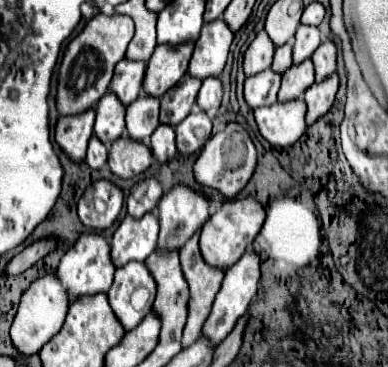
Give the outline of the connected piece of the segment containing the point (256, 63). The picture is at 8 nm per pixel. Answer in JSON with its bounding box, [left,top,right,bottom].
[243,31,275,75]

